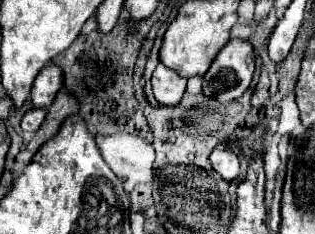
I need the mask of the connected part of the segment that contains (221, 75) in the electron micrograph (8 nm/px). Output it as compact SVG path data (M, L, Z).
M231 39L215 57L209 71L203 75L205 97L213 97L219 103L239 99L251 83L255 69L253 45L241 39Z

